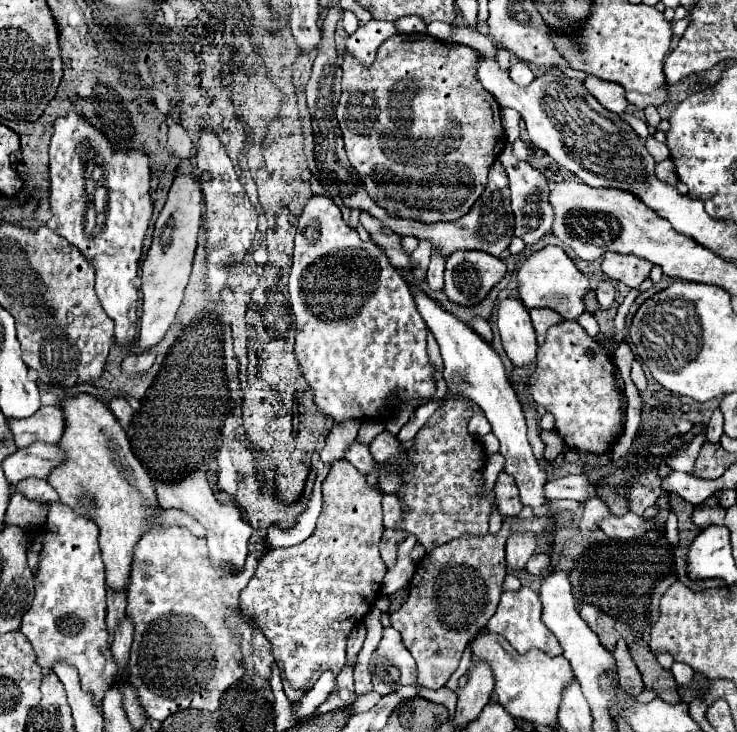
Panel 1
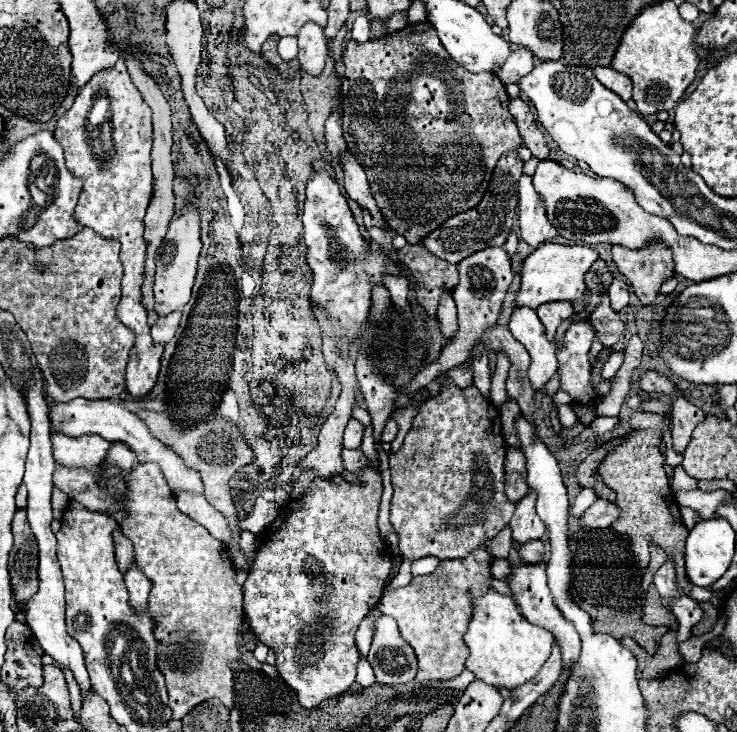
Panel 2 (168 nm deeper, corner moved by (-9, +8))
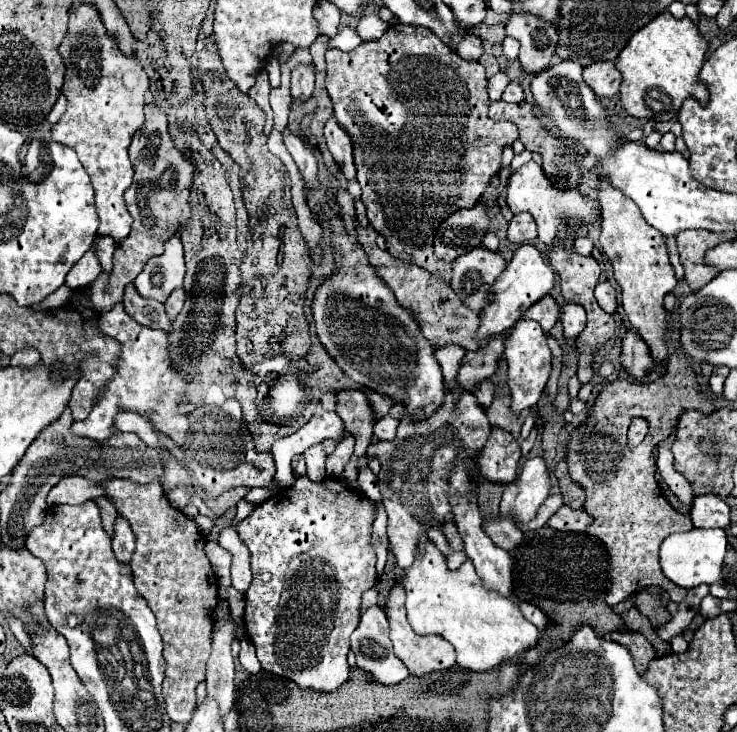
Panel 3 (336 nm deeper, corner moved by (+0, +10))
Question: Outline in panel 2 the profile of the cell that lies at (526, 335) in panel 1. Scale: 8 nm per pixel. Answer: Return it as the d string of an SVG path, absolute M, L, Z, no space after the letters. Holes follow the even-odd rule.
M518 307L512 313L508 329L514 335L514 339L522 343L524 349L528 351L530 355L528 379L534 391L540 391L558 369L556 345L548 341L548 337L544 335L544 325L540 323L536 311L530 307Z

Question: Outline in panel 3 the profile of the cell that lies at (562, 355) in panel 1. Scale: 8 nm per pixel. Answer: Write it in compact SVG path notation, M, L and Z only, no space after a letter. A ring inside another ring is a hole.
M565 301L563 311L561 311L561 321L565 327L565 341L567 345L571 345L571 339L577 339L581 331L585 329L585 309L575 303Z

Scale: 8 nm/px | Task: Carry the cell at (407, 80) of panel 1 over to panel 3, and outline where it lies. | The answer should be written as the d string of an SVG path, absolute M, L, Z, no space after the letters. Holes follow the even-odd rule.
M397 23L397 25L391 25L381 39L363 41L357 49L353 49L349 53L345 53L341 49L335 49L335 47L327 49L327 91L329 91L329 97L331 97L333 107L335 107L337 123L341 125L341 129L345 129L345 133L353 141L353 159L355 159L355 167L357 167L357 181L363 189L361 199L367 207L369 223L373 225L373 229L377 233L381 233L387 239L387 251L391 255L395 255L399 259L415 261L415 263L419 263L419 267L423 267L431 273L437 273L439 277L449 281L451 279L451 265L433 257L435 229L441 225L441 221L445 221L457 209L473 207L479 201L479 197L483 195L489 179L499 171L503 149L519 137L519 131L511 121L491 121L489 119L489 115L487 115L489 95L487 95L485 69L477 61L465 61L457 53L451 53L451 49L447 49L429 29L419 29L419 27L413 27L413 25Z

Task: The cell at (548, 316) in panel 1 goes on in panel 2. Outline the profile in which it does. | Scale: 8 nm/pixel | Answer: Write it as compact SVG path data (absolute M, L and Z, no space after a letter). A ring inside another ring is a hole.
M554 301L554 303L544 303L544 305L540 305L540 307L536 309L536 313L538 313L542 325L546 327L546 337L552 341L558 325L560 325L564 319L568 319L568 317L574 313L574 309L572 309L572 303L568 303L568 301Z

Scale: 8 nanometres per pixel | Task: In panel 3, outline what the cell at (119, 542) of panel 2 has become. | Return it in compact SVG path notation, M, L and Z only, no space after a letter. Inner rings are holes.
M97 497L95 503L99 505L101 509L101 521L103 521L103 529L113 535L113 527L115 527L115 521L117 521L117 513L115 509L111 509L111 503L105 499L105 497Z

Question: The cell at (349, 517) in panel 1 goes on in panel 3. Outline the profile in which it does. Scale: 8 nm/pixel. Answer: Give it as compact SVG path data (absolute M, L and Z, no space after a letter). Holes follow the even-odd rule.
M307 475L295 487L275 491L247 519L237 525L237 533L251 551L253 581L245 591L245 633L257 647L257 657L265 671L297 683L301 689L335 691L349 681L347 665L349 637L359 625L361 595L375 585L375 553L371 549L371 525L375 505L369 497L349 489L337 477L315 483Z

